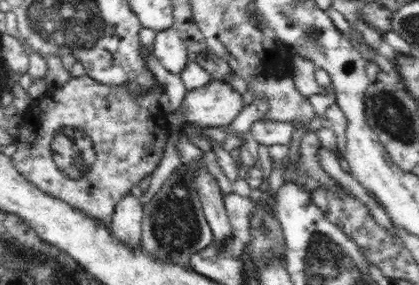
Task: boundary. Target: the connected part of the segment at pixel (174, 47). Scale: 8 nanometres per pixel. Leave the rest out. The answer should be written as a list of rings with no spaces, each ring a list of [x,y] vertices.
[[[173,26],[156,32],[153,53],[170,73],[180,75],[188,62],[185,44]]]

